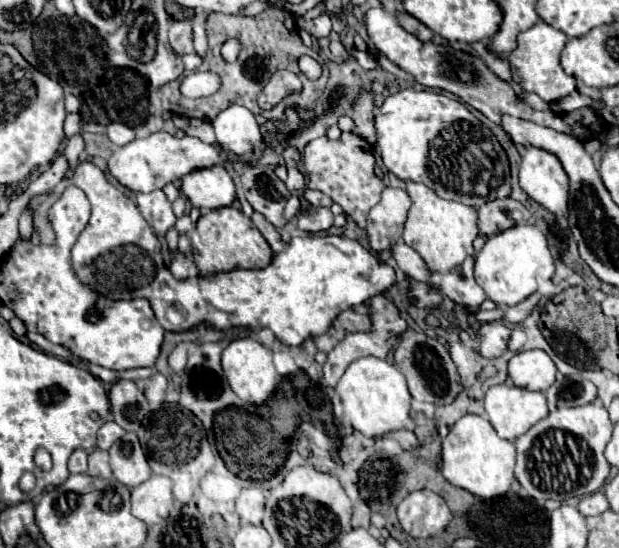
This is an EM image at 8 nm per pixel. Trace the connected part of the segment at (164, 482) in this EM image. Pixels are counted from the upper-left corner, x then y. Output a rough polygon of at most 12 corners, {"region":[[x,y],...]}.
{"region":[[150,476],[132,490],[132,514],[160,524],[174,506],[172,480]]}

